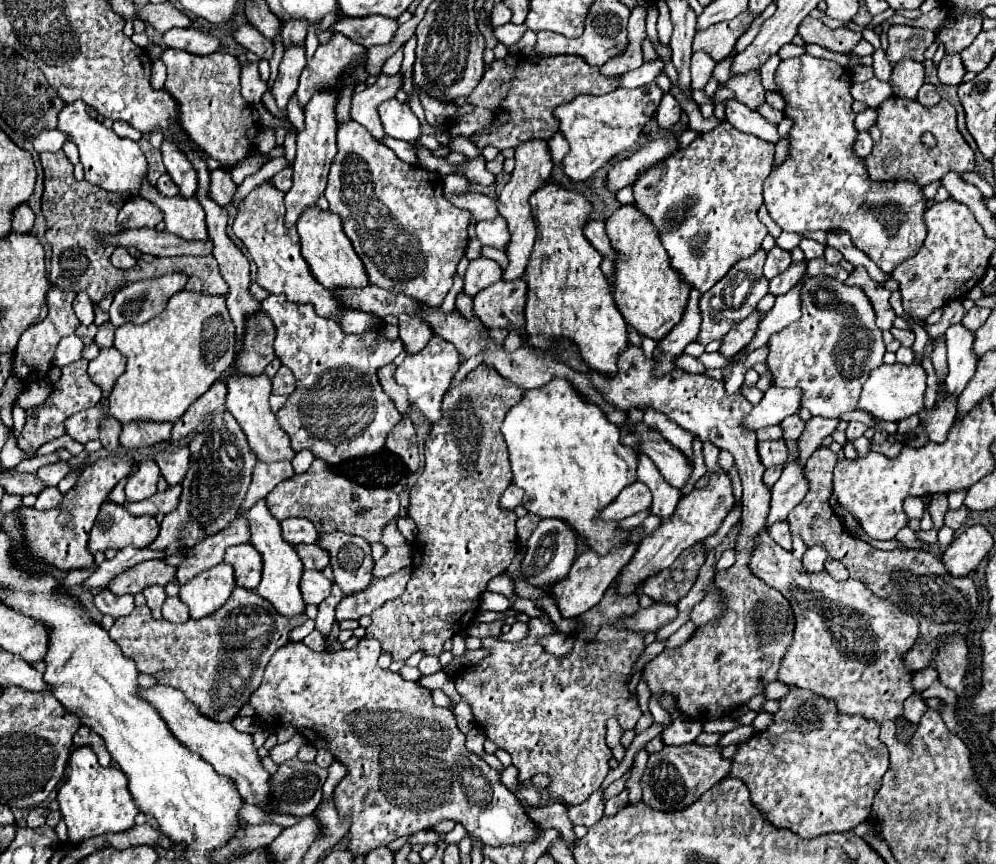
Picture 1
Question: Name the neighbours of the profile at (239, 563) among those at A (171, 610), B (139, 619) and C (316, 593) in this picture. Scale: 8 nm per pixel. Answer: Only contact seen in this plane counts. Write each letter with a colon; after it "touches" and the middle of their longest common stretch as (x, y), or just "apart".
A: apart
B: touches (245, 588)
C: apart

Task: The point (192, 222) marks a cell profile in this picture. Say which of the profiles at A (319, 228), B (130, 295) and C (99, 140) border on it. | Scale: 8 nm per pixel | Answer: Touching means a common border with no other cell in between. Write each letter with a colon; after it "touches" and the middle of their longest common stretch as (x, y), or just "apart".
A: apart
B: apart
C: touches (140, 184)

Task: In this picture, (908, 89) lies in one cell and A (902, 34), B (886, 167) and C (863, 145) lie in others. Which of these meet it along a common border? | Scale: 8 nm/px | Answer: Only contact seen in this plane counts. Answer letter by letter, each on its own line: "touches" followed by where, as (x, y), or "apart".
A: touches (907, 57)
B: touches (903, 97)
C: apart

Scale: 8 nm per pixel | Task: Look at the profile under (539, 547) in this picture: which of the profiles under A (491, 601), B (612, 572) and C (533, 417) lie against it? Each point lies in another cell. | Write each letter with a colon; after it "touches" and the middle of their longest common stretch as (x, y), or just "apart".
A: apart
B: touches (568, 572)
C: touches (565, 522)

